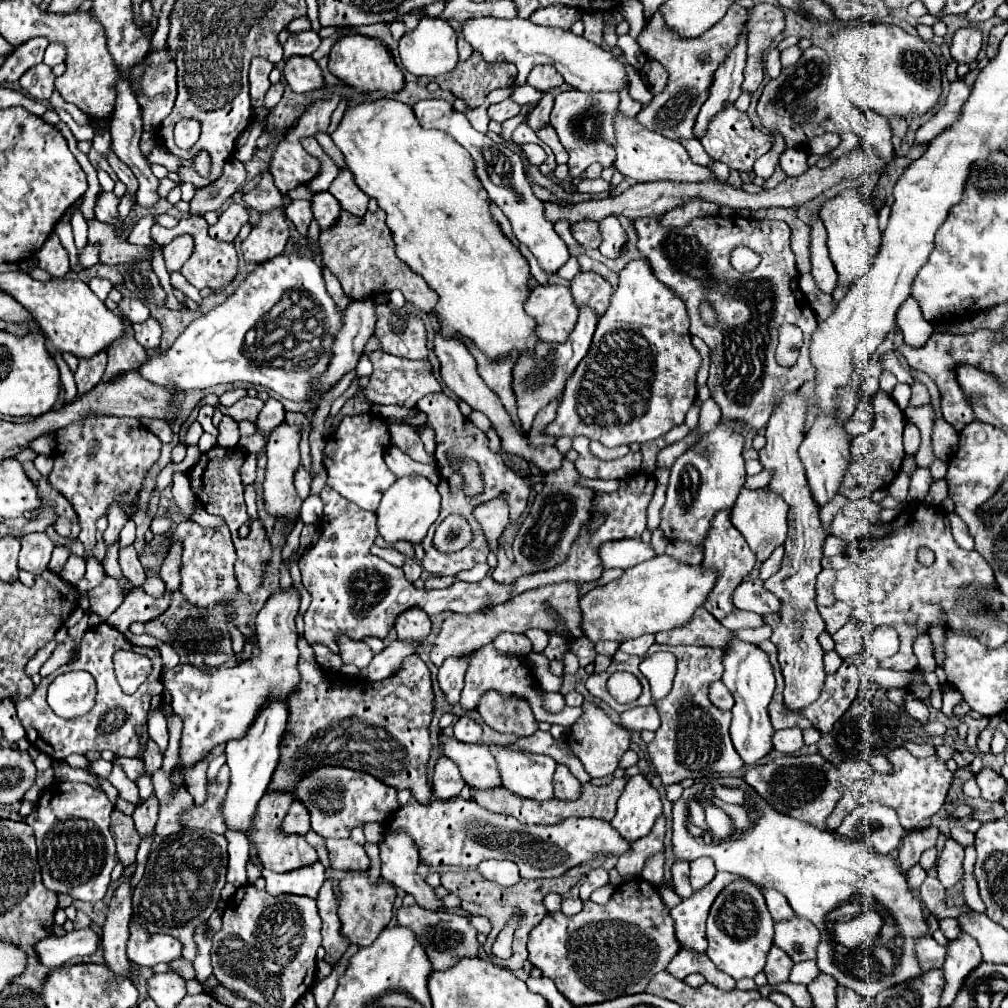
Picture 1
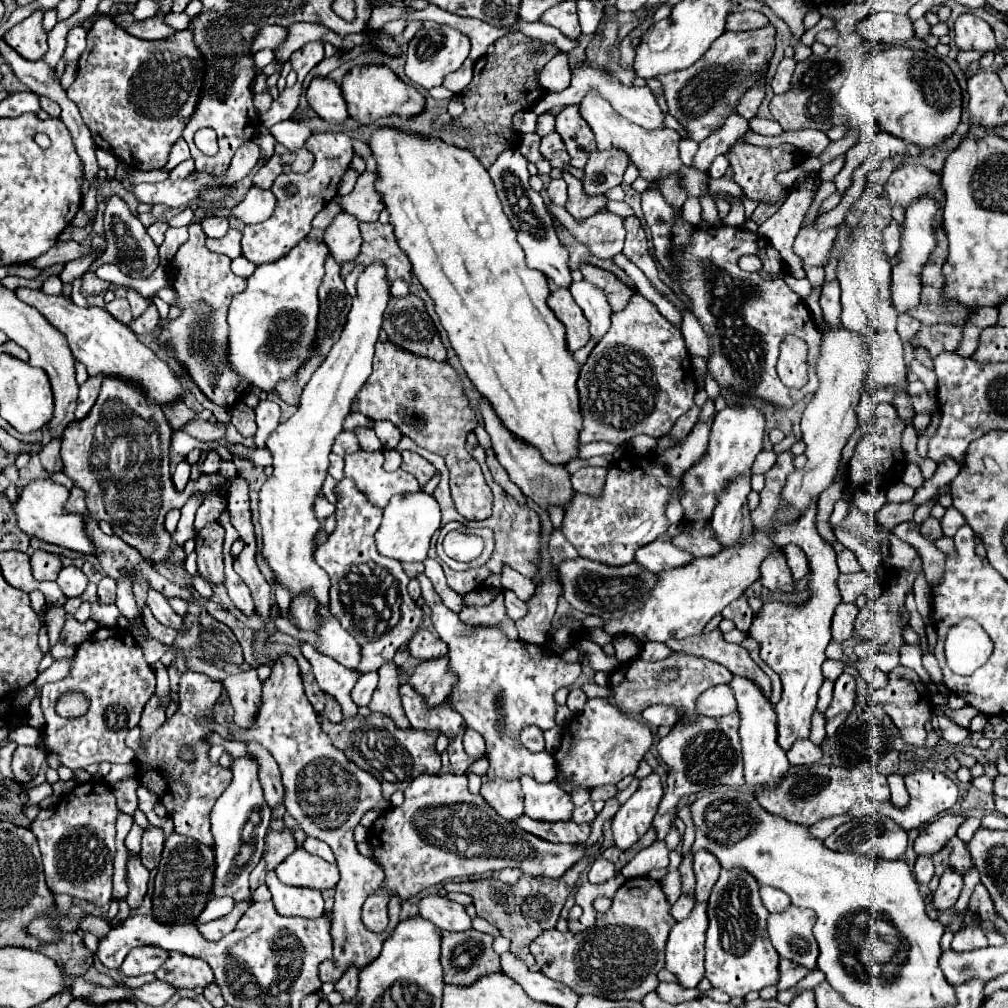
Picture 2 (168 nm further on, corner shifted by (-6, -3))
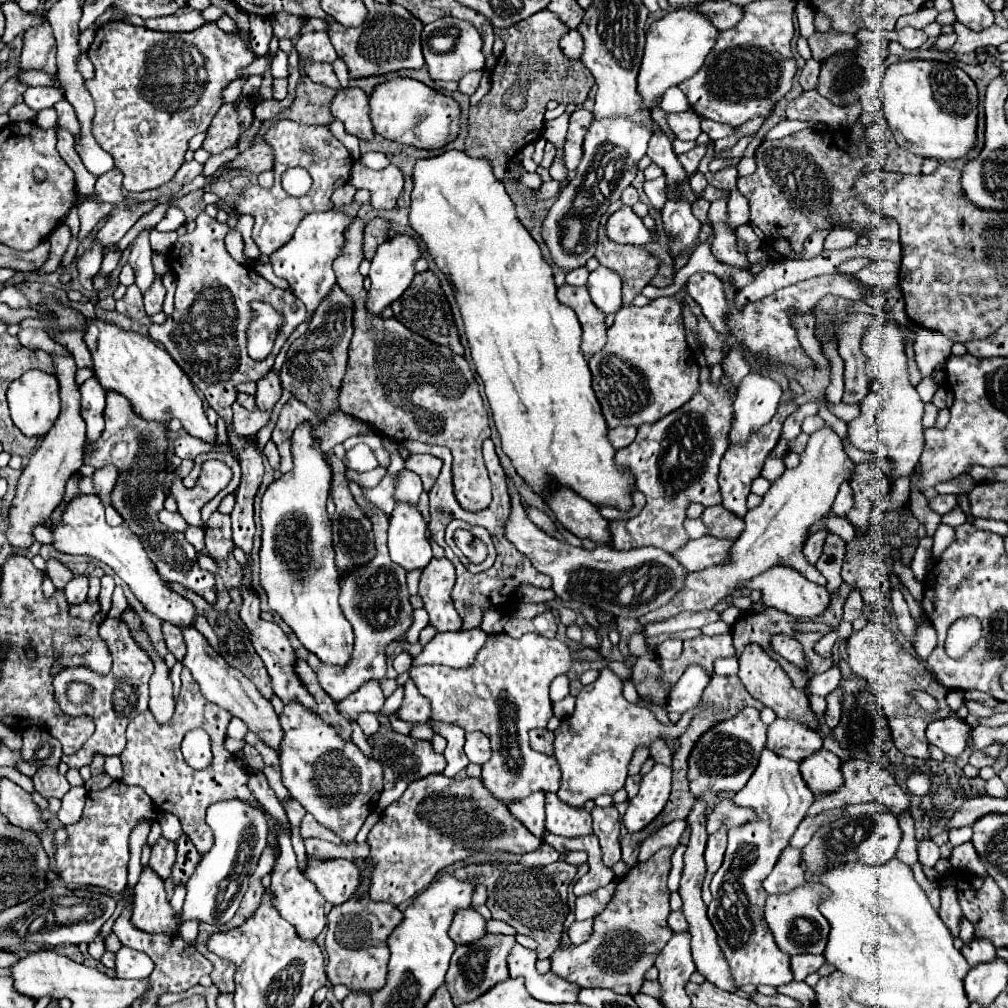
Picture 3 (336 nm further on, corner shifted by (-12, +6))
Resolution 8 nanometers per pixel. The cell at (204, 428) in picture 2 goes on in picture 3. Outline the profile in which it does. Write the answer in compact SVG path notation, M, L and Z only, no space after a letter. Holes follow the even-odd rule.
M237 402L233 404L231 428L237 430L237 434L241 434L241 436L255 436L261 430L261 426L267 424L267 420L269 420L269 412L261 412L261 410L247 412Z

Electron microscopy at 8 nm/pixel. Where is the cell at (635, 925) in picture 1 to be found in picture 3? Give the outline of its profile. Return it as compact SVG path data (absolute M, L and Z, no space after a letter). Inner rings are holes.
M661 848L655 856L651 856L647 862L633 866L617 884L613 900L607 904L607 908L595 916L593 922L593 934L585 944L573 946L569 944L563 948L559 944L557 952L551 954L551 972L579 984L581 988L609 988L617 990L619 994L631 994L635 996L641 986L645 984L645 972L655 964L657 954L663 950L663 946L671 938L671 928L667 924L667 916L671 912L669 908L669 888L667 888L667 874L671 870L671 854L673 850Z

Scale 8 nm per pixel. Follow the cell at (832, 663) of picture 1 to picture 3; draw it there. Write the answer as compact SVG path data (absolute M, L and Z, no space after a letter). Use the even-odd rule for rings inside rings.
M825 748L801 760L801 774L813 794L825 794L843 784L841 760L835 754L829 754Z

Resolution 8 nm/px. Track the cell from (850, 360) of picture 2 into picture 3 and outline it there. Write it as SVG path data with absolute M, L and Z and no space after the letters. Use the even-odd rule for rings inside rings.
M823 424L823 428L819 428L809 436L799 466L785 470L781 478L777 478L771 484L769 492L763 496L763 502L757 508L747 510L743 518L745 530L733 542L729 550L729 560L725 564L717 564L699 572L685 574L685 586L673 596L671 602L667 602L667 606L659 606L657 610L641 616L639 618L641 626L649 622L669 620L685 610L691 612L711 610L723 598L741 590L747 580L763 574L765 570L777 564L787 564L799 570L807 580L825 586L827 584L825 576L805 560L801 550L809 536L809 526L829 514L841 482L851 478L853 468L855 462L845 454L841 438L835 434L835 430L829 424Z

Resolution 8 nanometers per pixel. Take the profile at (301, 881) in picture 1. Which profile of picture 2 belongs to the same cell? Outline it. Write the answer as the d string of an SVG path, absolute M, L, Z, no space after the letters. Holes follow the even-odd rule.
M275 871L267 873L267 887L273 893L275 911L283 917L317 919L323 915L323 895L319 891L285 885L277 879Z

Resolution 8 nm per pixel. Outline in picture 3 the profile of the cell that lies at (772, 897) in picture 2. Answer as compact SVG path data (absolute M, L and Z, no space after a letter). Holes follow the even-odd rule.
M791 846L781 852L773 872L763 880L763 888L767 890L767 894L787 894L789 890L805 884L805 874L799 868L799 858L799 850Z

